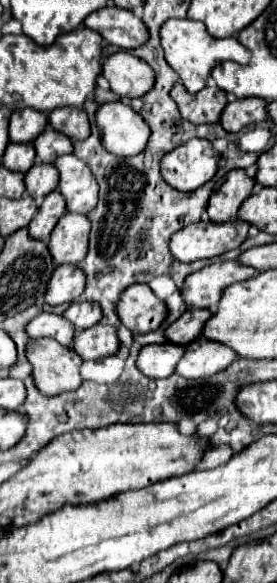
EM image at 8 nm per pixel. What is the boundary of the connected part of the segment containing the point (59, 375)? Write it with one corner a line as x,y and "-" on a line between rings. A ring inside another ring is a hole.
31,339
27,343
27,359
33,365
35,385
43,395
59,395
81,387
83,377
79,373
83,359
55,339

